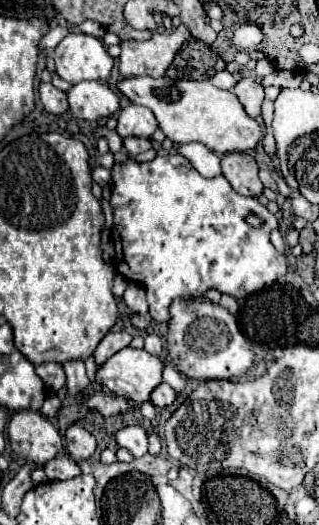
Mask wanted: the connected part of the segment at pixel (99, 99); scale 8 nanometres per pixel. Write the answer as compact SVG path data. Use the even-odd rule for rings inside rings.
M79 81L67 91L69 111L73 117L85 121L97 121L111 117L119 111L119 97L113 89L99 81Z

